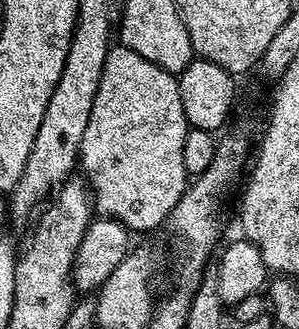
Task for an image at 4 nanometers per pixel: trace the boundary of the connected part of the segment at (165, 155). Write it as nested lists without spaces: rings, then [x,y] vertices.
[[[111,47],[106,53],[80,153],[80,172],[82,168],[81,175],[92,193],[93,207],[97,211],[99,208],[103,217],[119,220],[134,234],[150,232],[161,224],[165,225],[188,187],[184,170],[187,131],[177,79],[160,66],[148,62],[148,58],[140,58],[140,54],[131,48]]]

